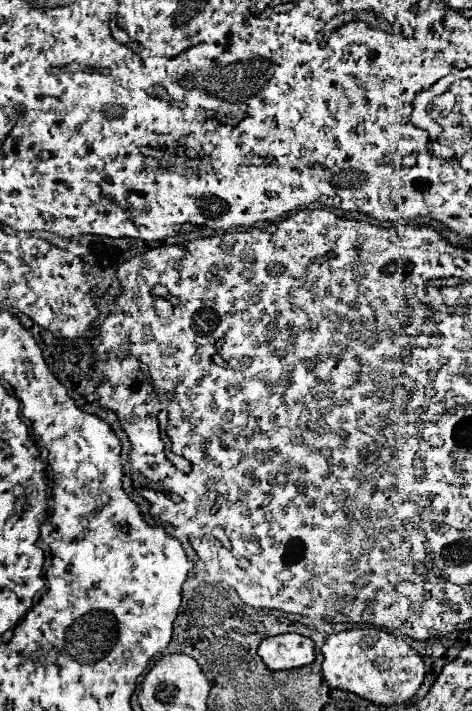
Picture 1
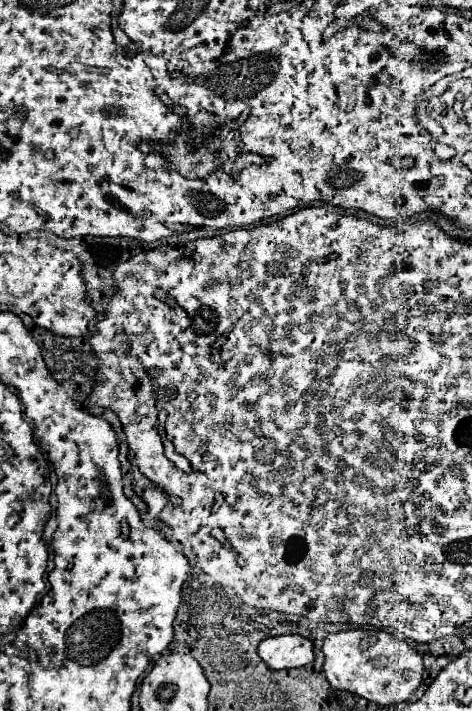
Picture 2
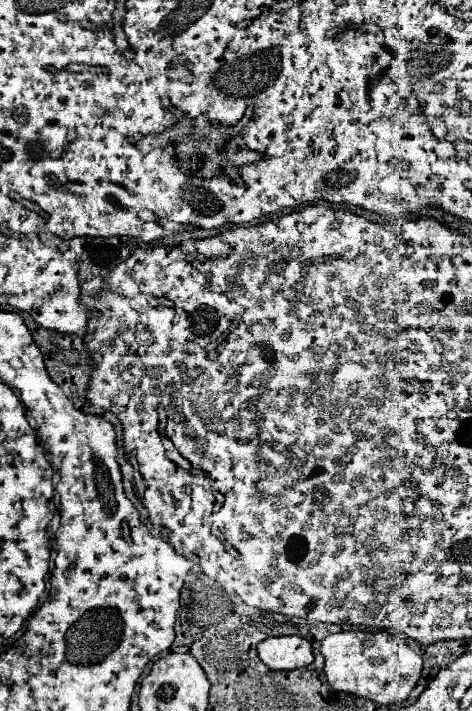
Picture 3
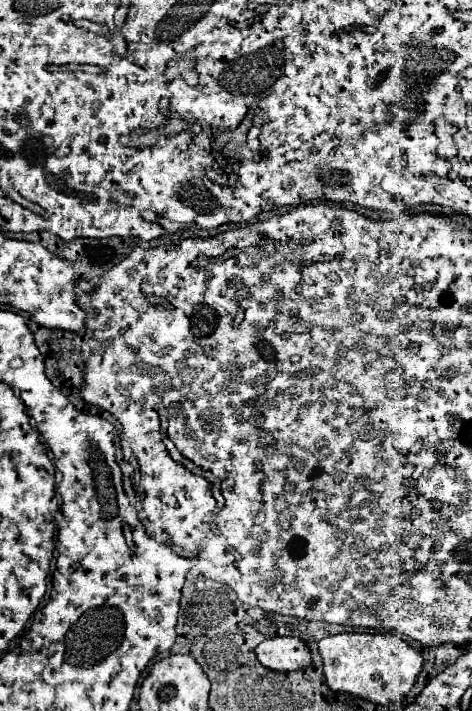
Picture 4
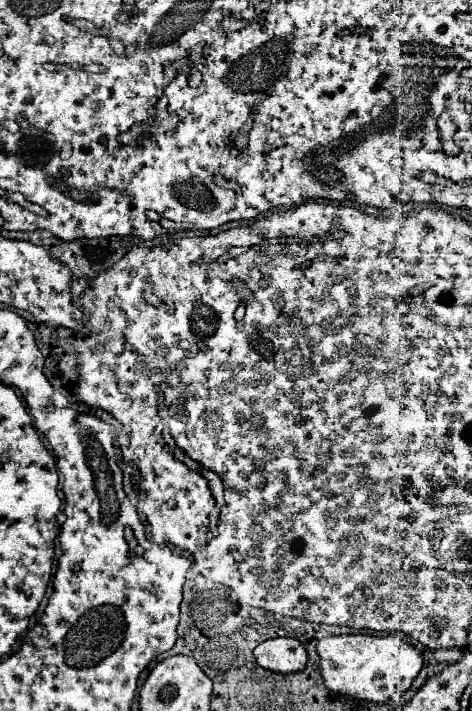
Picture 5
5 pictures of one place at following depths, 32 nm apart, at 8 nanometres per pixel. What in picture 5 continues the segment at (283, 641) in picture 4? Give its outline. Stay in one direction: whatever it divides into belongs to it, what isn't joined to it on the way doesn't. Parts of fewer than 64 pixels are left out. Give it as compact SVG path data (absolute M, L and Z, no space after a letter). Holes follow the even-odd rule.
M296 638L264 640L256 646L254 656L262 668L282 674L304 670L308 664L308 652Z

